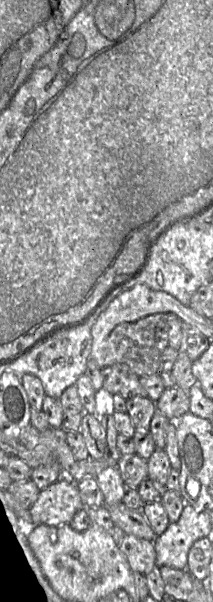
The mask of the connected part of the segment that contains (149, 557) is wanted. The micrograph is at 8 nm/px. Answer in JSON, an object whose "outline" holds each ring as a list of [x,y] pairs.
{"outline":[[[126,534],[118,547],[132,572],[146,575],[156,566],[154,542]]]}

